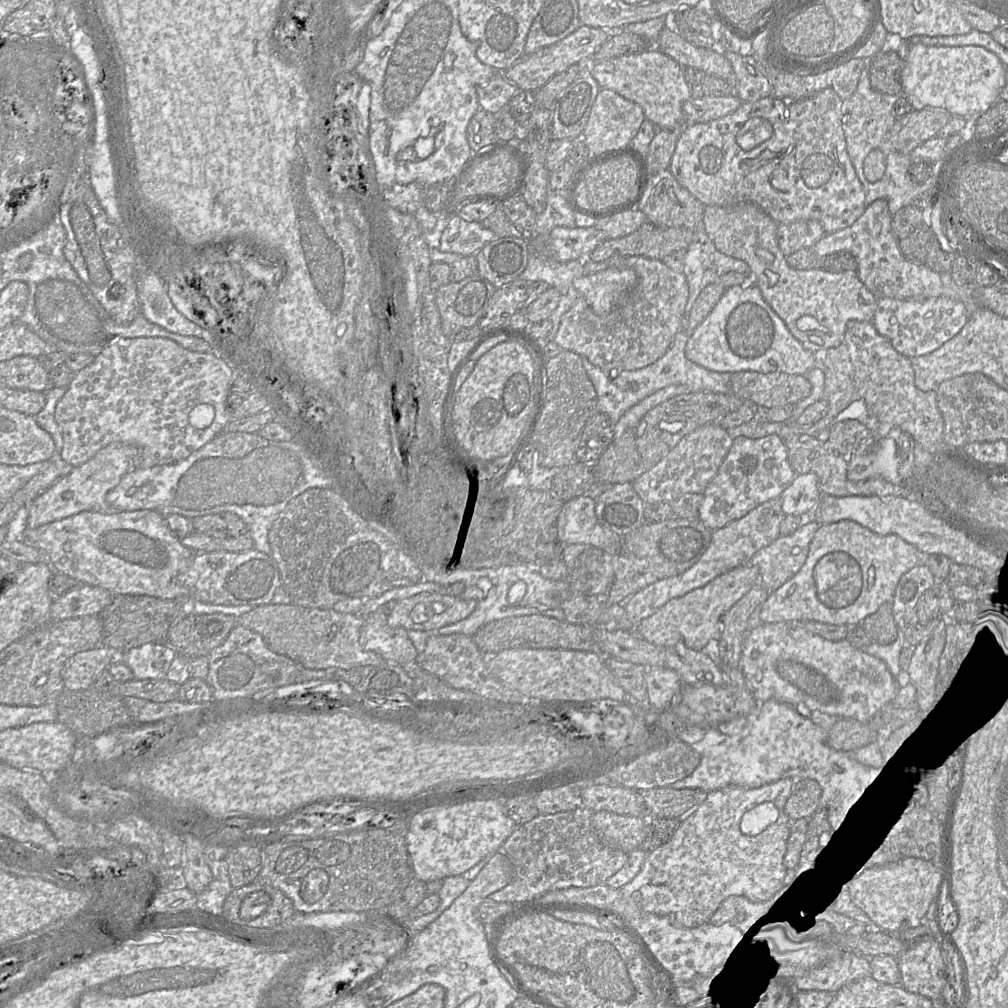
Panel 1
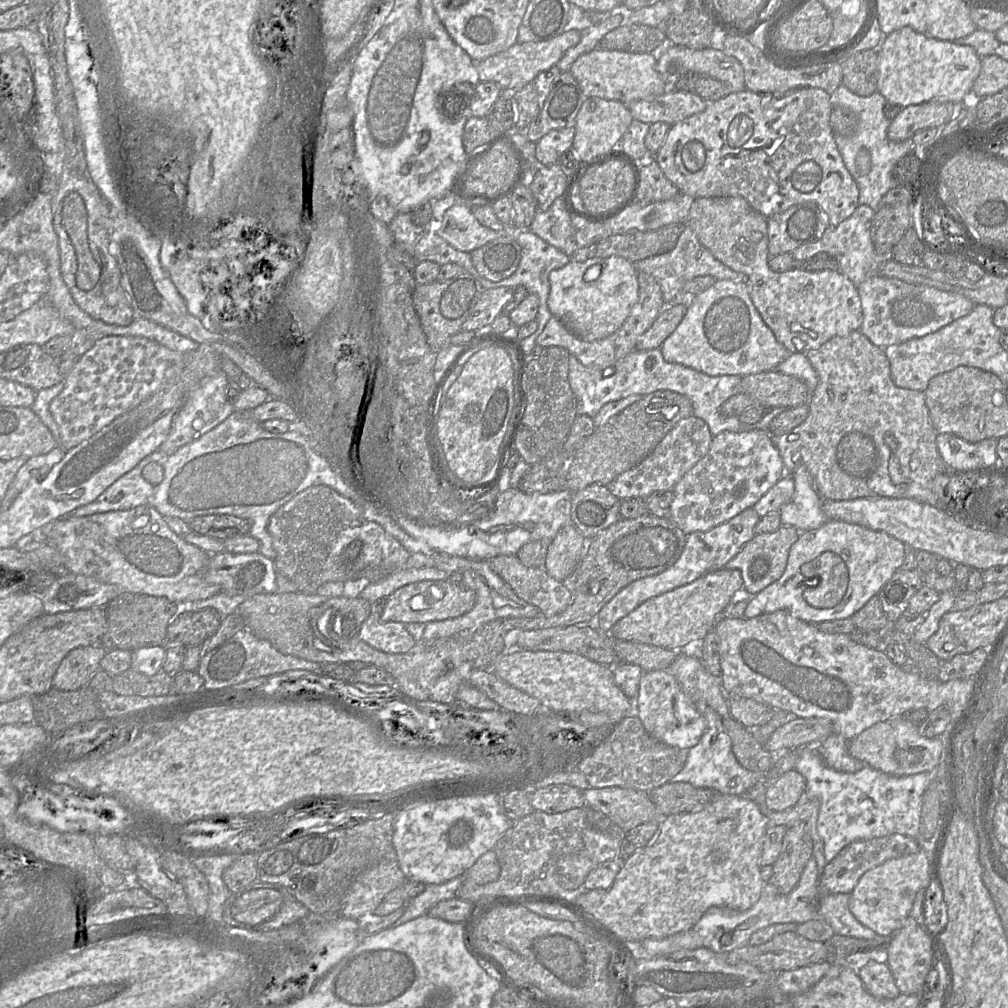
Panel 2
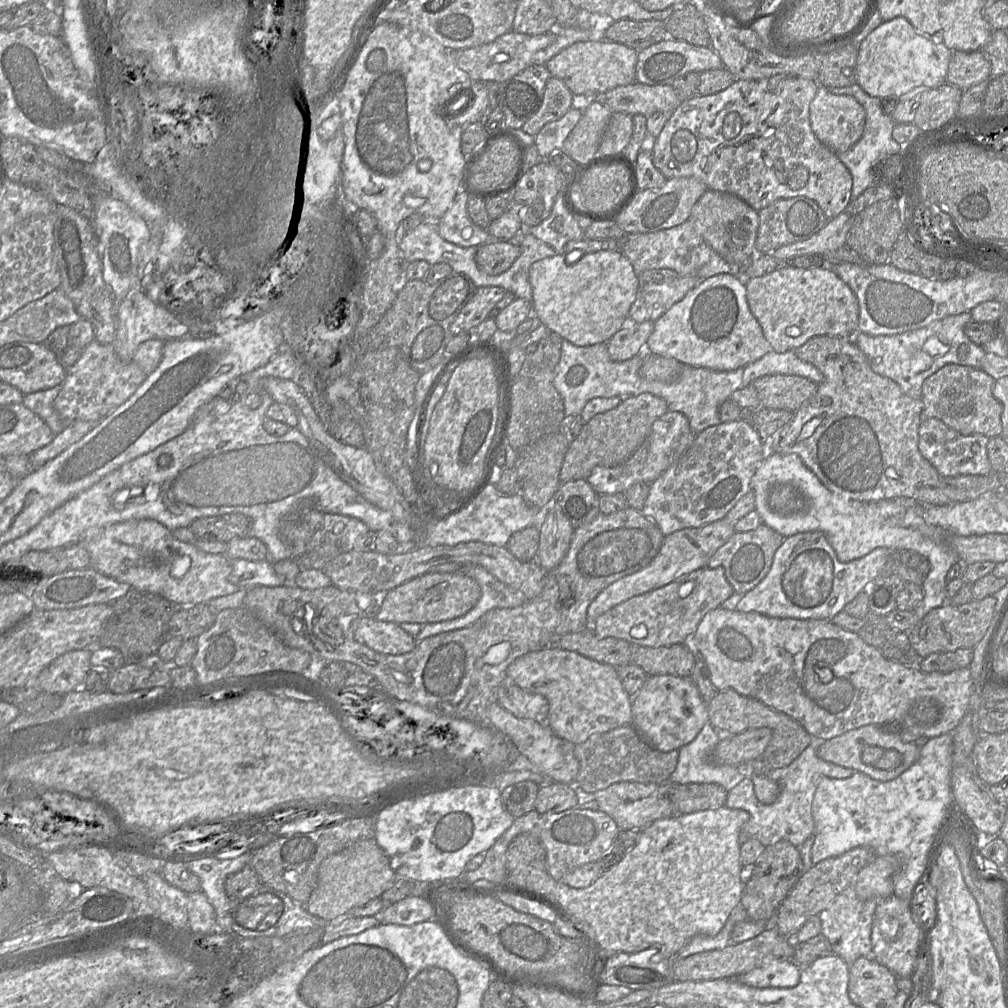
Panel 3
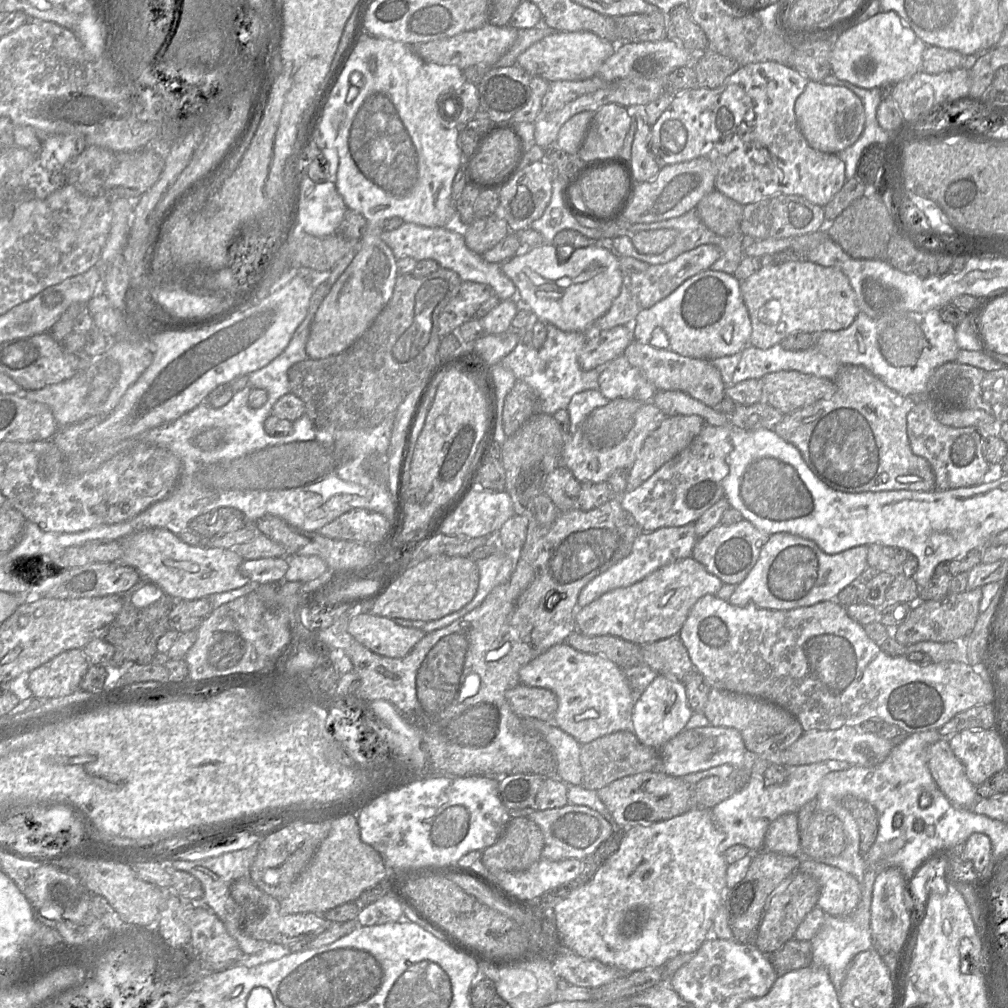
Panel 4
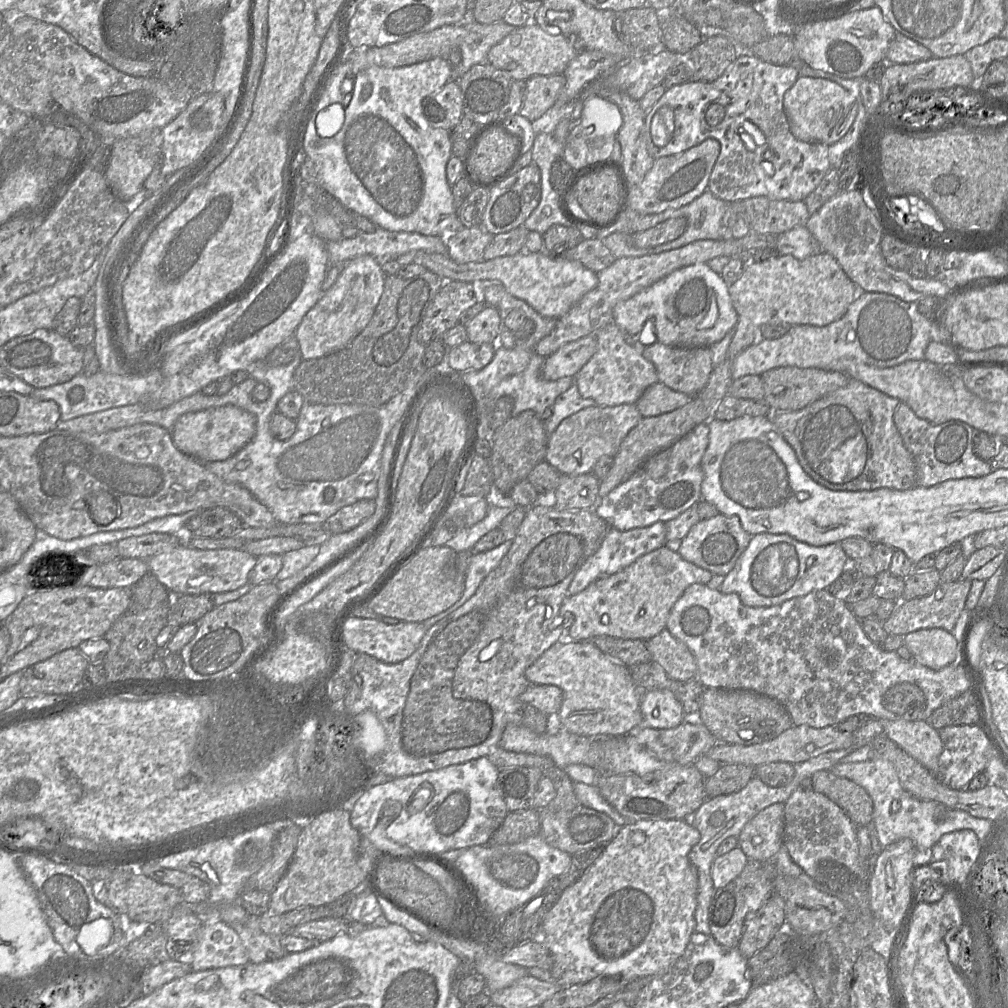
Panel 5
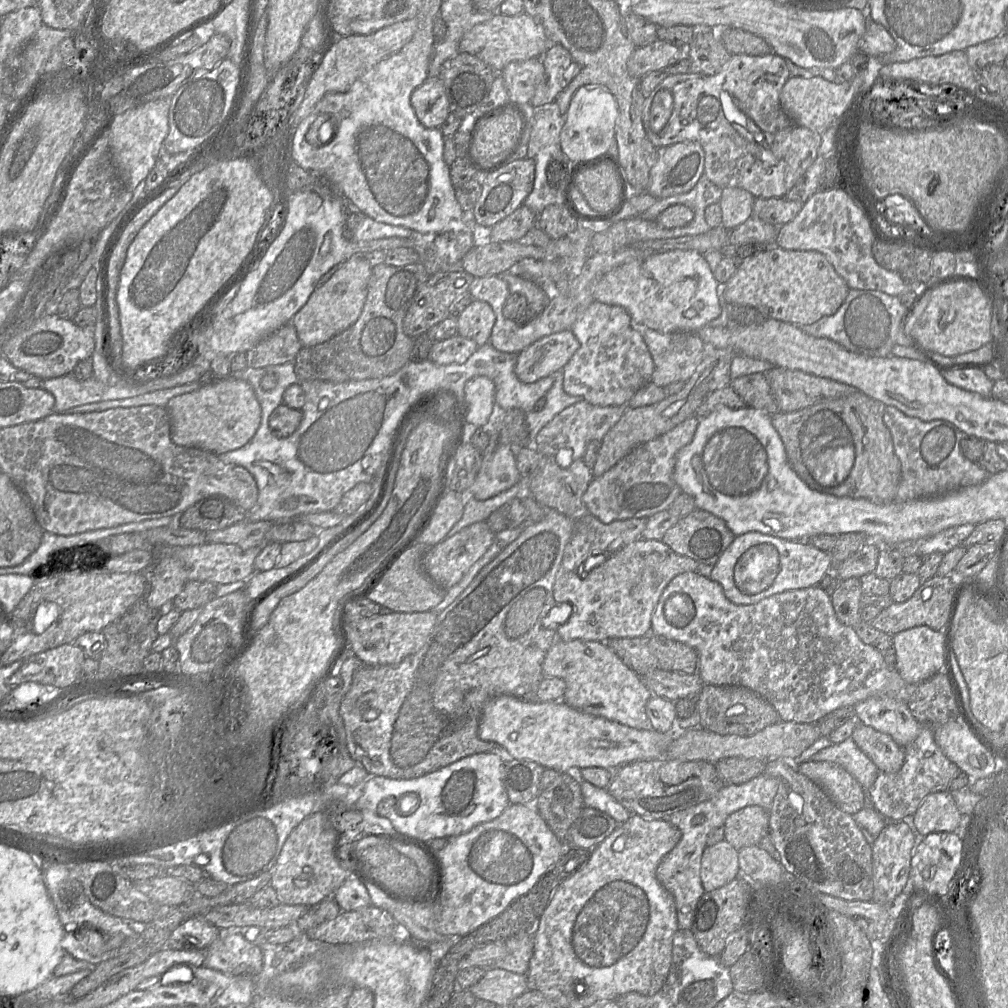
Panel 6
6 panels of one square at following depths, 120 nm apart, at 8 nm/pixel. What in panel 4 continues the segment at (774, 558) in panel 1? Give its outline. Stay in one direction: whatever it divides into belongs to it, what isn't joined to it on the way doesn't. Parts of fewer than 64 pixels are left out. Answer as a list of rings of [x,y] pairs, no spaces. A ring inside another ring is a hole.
[[[745,519],[732,525],[719,524],[698,539],[692,558],[719,577],[723,583],[738,585],[757,563],[761,549],[768,541],[769,536]]]

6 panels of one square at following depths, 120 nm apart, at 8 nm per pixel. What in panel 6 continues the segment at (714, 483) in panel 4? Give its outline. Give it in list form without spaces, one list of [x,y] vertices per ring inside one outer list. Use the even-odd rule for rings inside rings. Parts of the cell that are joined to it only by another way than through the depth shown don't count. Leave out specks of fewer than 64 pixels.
[[[693,416],[667,433],[634,448],[611,469],[594,477],[583,495],[585,510],[605,523],[630,518],[648,518],[670,508],[682,494],[674,479],[679,451],[691,442],[700,418]]]

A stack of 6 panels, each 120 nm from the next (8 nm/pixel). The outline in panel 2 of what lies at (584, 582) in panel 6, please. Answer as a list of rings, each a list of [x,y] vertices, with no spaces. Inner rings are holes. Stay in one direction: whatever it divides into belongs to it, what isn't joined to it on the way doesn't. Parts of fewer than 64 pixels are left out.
[[[722,568],[710,572],[695,581],[677,587],[664,594],[648,599],[628,615],[616,622],[608,635],[614,640],[640,642],[680,651],[692,641],[702,641],[713,630],[718,618],[732,602],[735,592],[744,587],[742,574],[738,569]]]

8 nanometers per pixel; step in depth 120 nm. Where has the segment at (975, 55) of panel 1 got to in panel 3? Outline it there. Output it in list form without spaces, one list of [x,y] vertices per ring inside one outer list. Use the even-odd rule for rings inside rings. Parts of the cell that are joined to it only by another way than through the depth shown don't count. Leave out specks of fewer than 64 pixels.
[[[896,17],[889,21],[883,21],[876,29],[874,29],[859,45],[857,59],[857,82],[868,95],[880,99],[899,99],[900,97],[910,93],[919,87],[935,88],[946,82],[947,72],[953,52],[942,43],[934,43],[933,41],[916,33],[912,24],[904,17]]]

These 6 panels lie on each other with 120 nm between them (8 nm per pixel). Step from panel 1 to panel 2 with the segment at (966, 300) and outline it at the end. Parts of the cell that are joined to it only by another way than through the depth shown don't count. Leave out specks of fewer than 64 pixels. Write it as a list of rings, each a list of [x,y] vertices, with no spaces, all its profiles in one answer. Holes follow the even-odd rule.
[[[858,205],[854,213],[836,226],[829,226],[823,236],[816,241],[804,244],[791,252],[797,263],[803,262],[818,253],[827,253],[838,261],[839,271],[858,286],[872,276],[882,276],[879,257],[870,236],[871,221],[875,211],[867,205]]]

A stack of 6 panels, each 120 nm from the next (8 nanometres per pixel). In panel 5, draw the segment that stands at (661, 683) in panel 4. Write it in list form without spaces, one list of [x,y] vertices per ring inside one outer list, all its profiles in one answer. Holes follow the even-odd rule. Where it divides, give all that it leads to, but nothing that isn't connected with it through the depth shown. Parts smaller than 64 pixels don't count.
[[[670,689],[643,692],[640,703],[643,726],[654,729],[675,728],[683,723],[684,710],[676,693]]]

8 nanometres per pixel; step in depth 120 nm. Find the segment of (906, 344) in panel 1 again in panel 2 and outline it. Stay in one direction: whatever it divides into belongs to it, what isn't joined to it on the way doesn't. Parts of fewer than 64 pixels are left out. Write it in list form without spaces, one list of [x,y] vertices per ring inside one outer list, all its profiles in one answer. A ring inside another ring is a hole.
[[[872,276],[860,283],[857,290],[863,311],[863,322],[859,331],[880,348],[934,333],[968,315],[975,306],[963,295],[885,276]]]

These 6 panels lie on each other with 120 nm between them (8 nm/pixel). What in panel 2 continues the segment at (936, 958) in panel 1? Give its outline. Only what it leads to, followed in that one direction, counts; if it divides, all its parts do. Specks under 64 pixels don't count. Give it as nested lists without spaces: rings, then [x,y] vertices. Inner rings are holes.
[[[909,916],[900,929],[890,936],[887,950],[887,962],[900,993],[921,995],[926,977],[931,970],[936,938]]]

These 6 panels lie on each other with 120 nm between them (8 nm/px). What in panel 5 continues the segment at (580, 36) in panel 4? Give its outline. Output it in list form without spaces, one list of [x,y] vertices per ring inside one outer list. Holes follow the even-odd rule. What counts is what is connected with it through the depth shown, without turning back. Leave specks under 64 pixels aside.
[[[535,22],[516,29],[493,46],[487,55],[487,63],[507,72],[515,81],[535,76],[563,74],[569,62],[579,52],[575,42],[562,34],[549,34]]]

